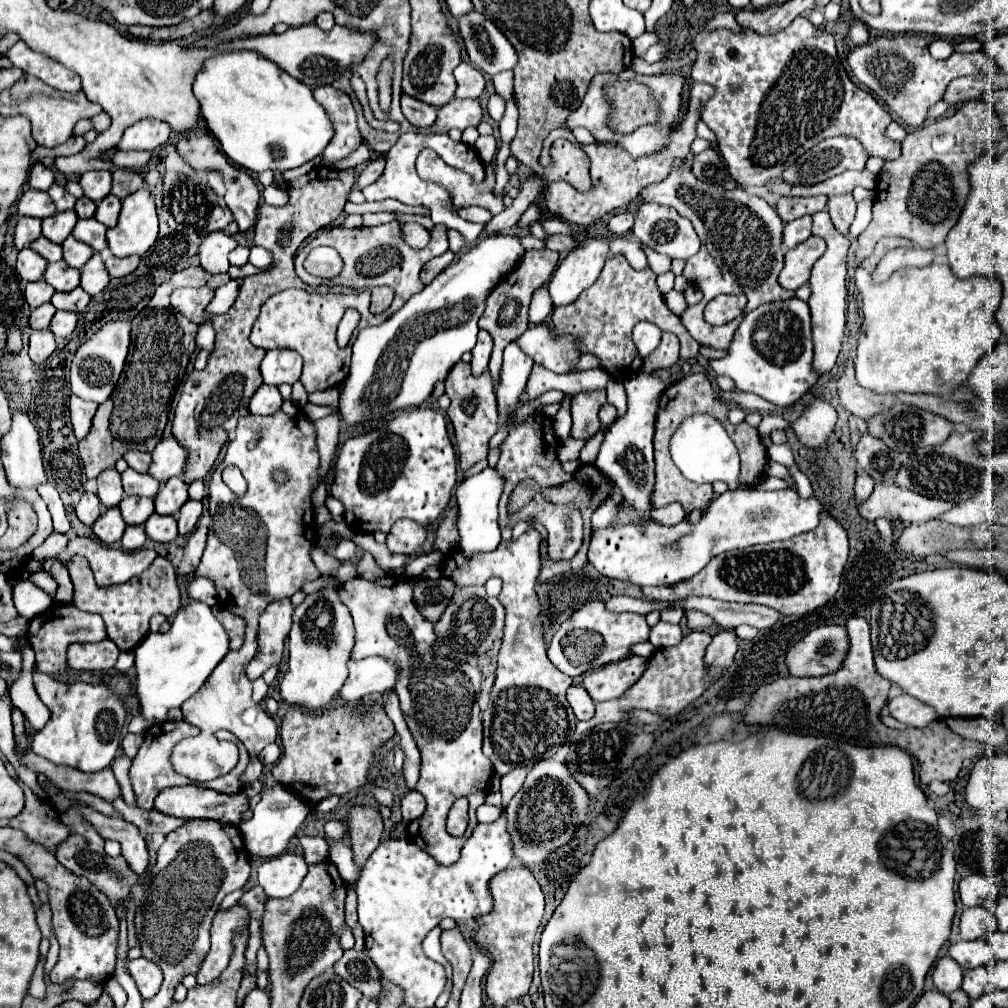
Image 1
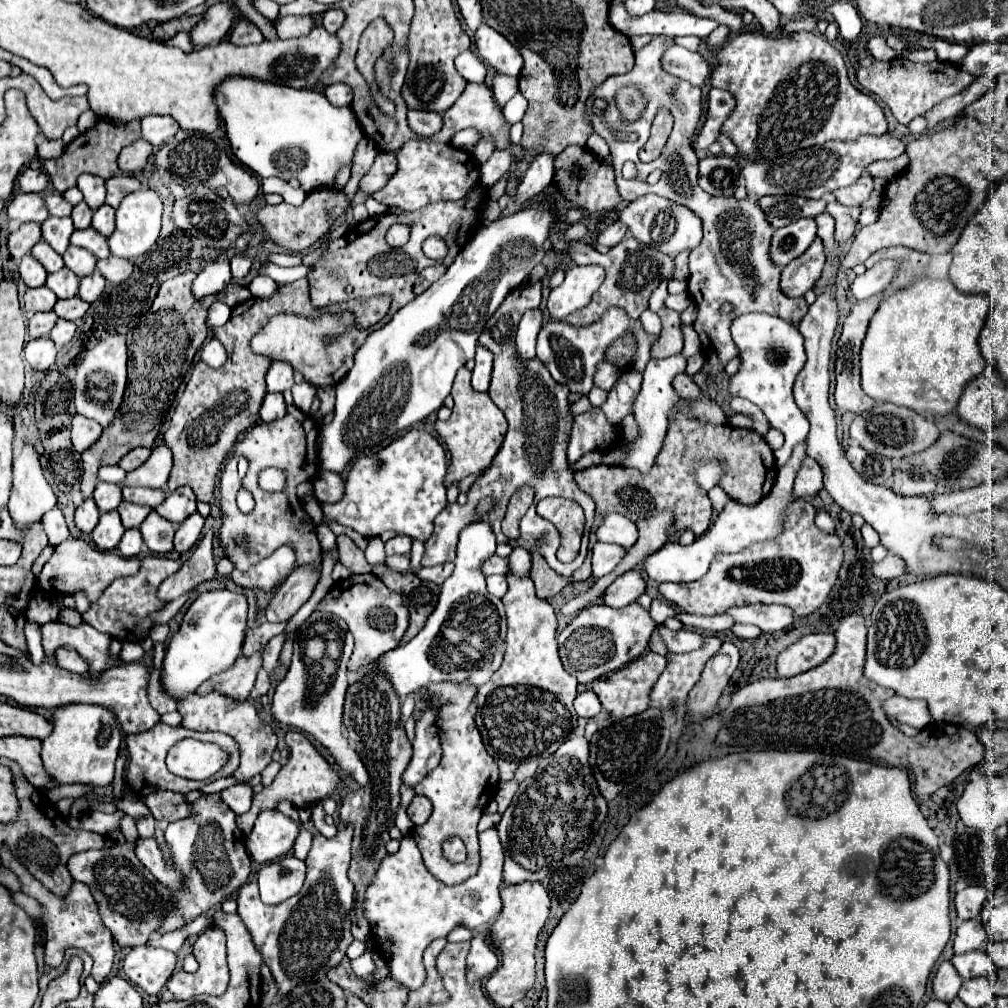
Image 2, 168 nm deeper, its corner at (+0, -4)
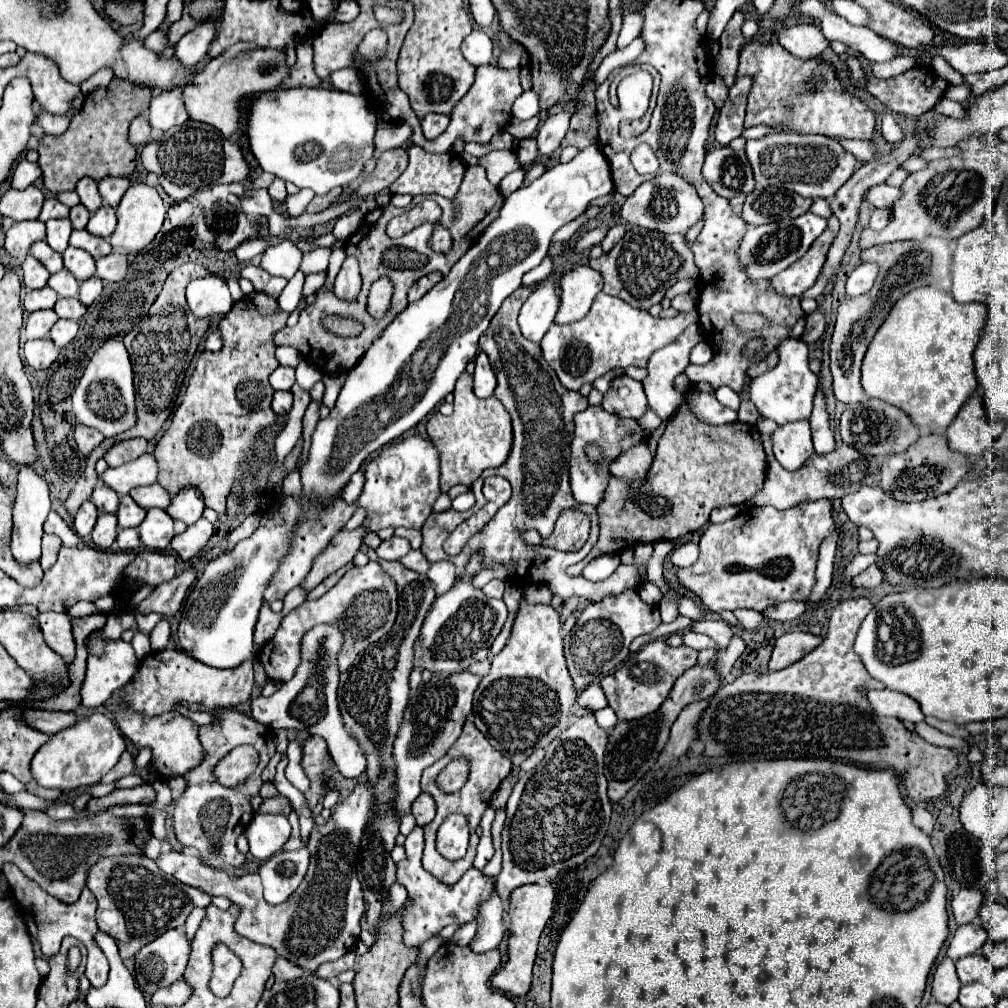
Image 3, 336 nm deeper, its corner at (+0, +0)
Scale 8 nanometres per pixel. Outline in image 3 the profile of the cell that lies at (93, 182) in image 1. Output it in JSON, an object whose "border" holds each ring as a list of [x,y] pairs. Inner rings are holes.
{"border":[[[81,178],[77,182],[77,194],[81,198],[81,204],[89,210],[89,212],[95,212],[97,208],[101,208],[103,204],[103,198],[97,190],[97,182],[93,182],[91,178]]]}

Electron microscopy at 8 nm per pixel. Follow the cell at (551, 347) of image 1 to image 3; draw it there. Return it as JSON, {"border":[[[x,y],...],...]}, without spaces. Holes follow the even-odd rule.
{"border":[[[599,292],[585,318],[571,324],[553,324],[541,340],[541,350],[547,364],[557,372],[561,384],[569,390],[579,390],[583,384],[593,384],[613,368],[645,368],[655,350],[677,340],[695,320],[697,312],[677,314],[675,318],[653,318],[647,310],[637,310],[617,296]]]}

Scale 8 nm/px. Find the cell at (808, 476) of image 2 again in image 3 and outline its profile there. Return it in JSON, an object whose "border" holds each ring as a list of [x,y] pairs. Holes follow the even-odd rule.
{"border":[[[841,444],[837,450],[819,456],[813,454],[799,470],[789,472],[785,470],[777,460],[769,462],[769,470],[767,470],[767,480],[761,492],[757,492],[757,496],[753,496],[753,500],[749,502],[751,506],[773,506],[777,510],[787,510],[799,502],[813,502],[813,500],[821,500],[821,498],[841,498],[845,496],[845,492],[851,490],[859,490],[861,486],[877,486],[879,484],[879,460],[873,456],[863,456],[861,452],[857,452],[855,448]]]}

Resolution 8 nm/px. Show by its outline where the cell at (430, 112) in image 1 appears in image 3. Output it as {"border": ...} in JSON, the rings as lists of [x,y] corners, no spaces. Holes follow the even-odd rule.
{"border":[[[429,114],[421,120],[421,128],[423,128],[423,134],[427,140],[433,140],[437,138],[449,124],[449,116],[445,114]]]}

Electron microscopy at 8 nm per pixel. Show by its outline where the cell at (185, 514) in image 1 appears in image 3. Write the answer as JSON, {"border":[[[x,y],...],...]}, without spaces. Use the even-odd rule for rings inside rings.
{"border":[[[199,518],[195,524],[187,526],[185,532],[177,534],[171,546],[183,560],[191,560],[201,552],[201,548],[207,544],[211,534],[213,534],[213,524],[205,518]]]}

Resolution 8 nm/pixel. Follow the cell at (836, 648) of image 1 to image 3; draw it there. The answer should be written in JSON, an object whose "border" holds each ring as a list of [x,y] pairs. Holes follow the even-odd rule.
{"border":[[[789,632],[777,638],[771,660],[769,660],[769,670],[783,670],[785,666],[791,666],[799,662],[807,652],[813,652],[817,644],[823,642],[823,636],[815,636],[811,632]]]}

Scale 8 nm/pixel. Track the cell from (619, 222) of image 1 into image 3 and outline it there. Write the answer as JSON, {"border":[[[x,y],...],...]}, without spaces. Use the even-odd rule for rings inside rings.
{"border":[[[617,224],[617,226],[613,226],[613,228],[609,228],[609,232],[607,232],[607,236],[603,238],[603,242],[601,242],[601,246],[603,246],[603,250],[605,252],[609,252],[621,238],[623,238],[623,234],[625,234],[625,226],[621,226],[621,224]]]}

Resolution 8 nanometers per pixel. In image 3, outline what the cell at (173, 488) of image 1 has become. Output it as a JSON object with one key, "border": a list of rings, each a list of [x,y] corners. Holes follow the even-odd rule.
{"border":[[[183,488],[169,504],[167,508],[167,514],[173,518],[173,520],[183,520],[187,526],[197,522],[203,514],[203,500],[201,500],[201,494],[195,490],[195,488]]]}

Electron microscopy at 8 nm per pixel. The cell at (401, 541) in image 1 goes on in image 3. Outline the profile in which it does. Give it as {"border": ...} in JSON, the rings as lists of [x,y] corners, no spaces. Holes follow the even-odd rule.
{"border":[[[393,536],[393,538],[385,540],[385,542],[381,542],[375,552],[377,552],[379,558],[385,558],[385,560],[399,560],[399,558],[405,556],[409,550],[411,550],[409,540],[399,538],[399,536]]]}

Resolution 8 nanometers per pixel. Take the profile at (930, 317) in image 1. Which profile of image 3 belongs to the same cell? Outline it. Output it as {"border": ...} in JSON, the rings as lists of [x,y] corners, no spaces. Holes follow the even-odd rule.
{"border":[[[933,286],[915,288],[913,292],[897,300],[867,348],[861,368],[861,384],[867,396],[885,400],[887,404],[901,408],[923,432],[945,432],[957,416],[959,408],[979,386],[979,380],[975,376],[973,352],[985,332],[985,324],[987,306],[983,302],[959,304],[953,300],[951,290],[943,292]]]}

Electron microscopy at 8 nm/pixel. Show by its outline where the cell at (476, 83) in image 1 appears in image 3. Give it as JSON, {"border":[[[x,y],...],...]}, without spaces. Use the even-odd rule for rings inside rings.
{"border":[[[475,28],[475,30],[463,40],[463,44],[461,44],[461,54],[463,54],[463,58],[465,58],[469,64],[473,64],[473,66],[489,64],[491,54],[493,54],[493,42],[491,42],[491,38],[489,38],[483,30]]]}

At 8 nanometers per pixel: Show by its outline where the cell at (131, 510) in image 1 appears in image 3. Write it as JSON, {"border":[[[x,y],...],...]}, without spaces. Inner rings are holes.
{"border":[[[123,496],[119,502],[119,510],[117,510],[117,518],[119,518],[119,526],[121,528],[129,528],[129,526],[139,526],[145,520],[145,508],[141,508],[139,504],[135,504],[131,500],[131,496]]]}

